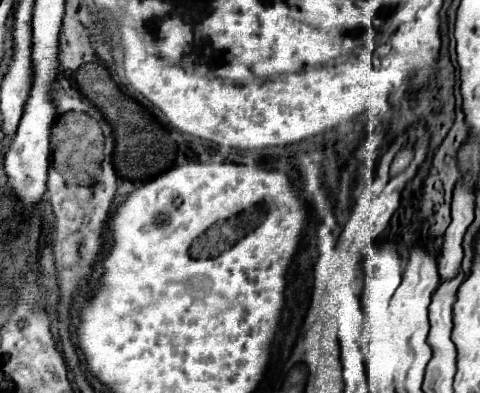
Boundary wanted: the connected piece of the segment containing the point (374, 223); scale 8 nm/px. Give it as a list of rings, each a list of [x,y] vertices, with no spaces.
[[[406,134],[400,136],[400,138],[388,148],[388,152],[382,156],[382,160],[380,160],[380,168],[378,168],[378,172],[376,172],[374,182],[368,182],[368,184],[366,184],[366,188],[364,188],[362,196],[358,198],[358,202],[356,202],[356,206],[354,206],[354,210],[352,210],[352,216],[350,216],[346,228],[344,228],[342,236],[340,236],[340,246],[342,246],[344,250],[348,250],[348,252],[354,252],[356,258],[358,258],[362,246],[366,246],[368,242],[372,242],[372,240],[374,240],[374,238],[376,238],[376,236],[388,226],[390,216],[394,214],[394,210],[396,210],[398,204],[400,204],[400,192],[402,192],[404,184],[416,174],[418,166],[422,164],[422,160],[424,160],[424,156],[426,156],[426,144],[428,144],[428,138],[424,136],[424,144],[416,150],[414,160],[412,160],[412,166],[410,166],[408,170],[400,172],[400,174],[392,174],[392,172],[390,172],[390,164],[392,164],[394,154],[398,152],[400,142],[402,142],[404,138],[406,138]]]

